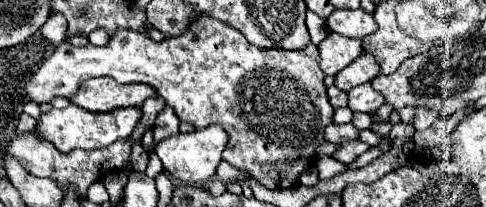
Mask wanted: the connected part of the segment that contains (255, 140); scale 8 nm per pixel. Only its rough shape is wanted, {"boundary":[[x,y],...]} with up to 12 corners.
{"boundary":[[201,17],[161,43],[61,43],[23,87],[147,83],[225,161],[293,189],[333,123],[317,47]]}

